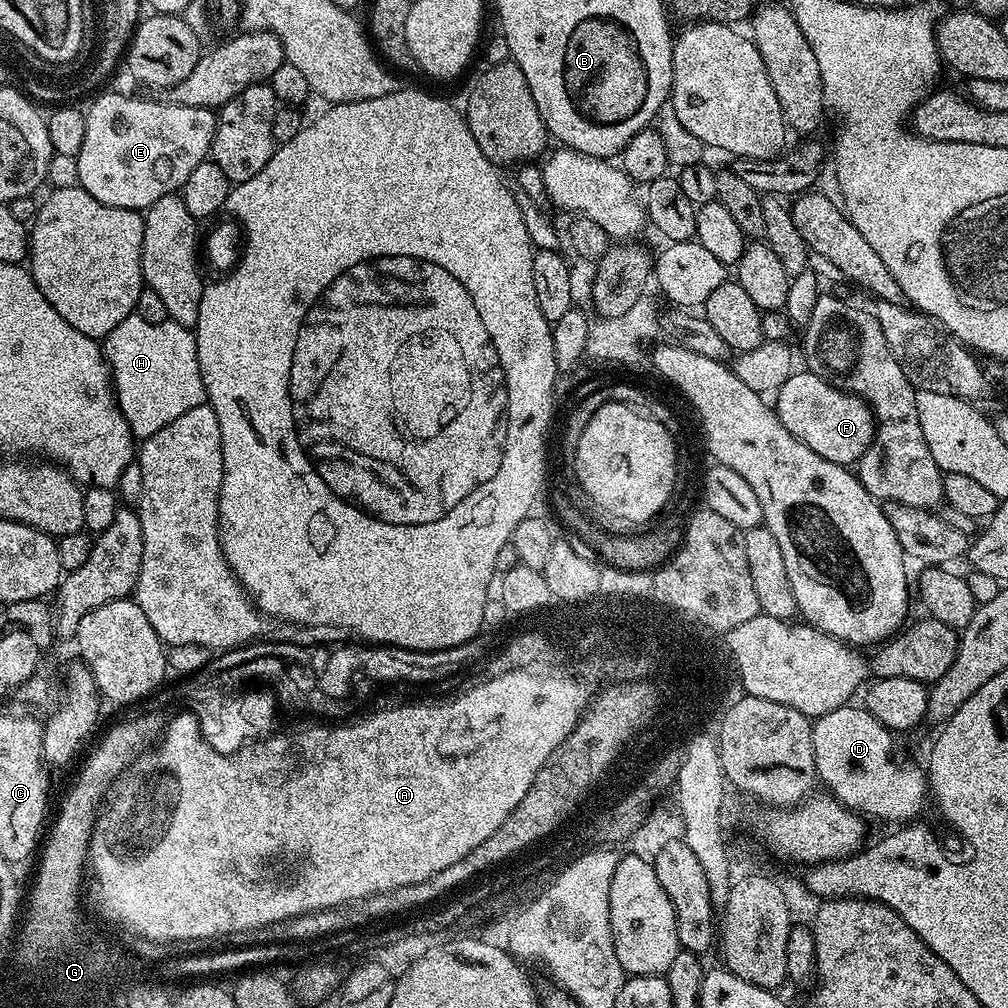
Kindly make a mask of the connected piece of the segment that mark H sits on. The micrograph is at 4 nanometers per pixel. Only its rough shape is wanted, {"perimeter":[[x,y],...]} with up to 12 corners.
{"perimeter":[[127,316],[103,341],[137,437],[205,403],[193,329]]}

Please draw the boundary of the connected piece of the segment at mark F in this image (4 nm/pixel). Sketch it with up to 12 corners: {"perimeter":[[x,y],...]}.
{"perimeter":[[807,370],[775,391],[782,426],[835,464],[871,449],[869,404]]}

